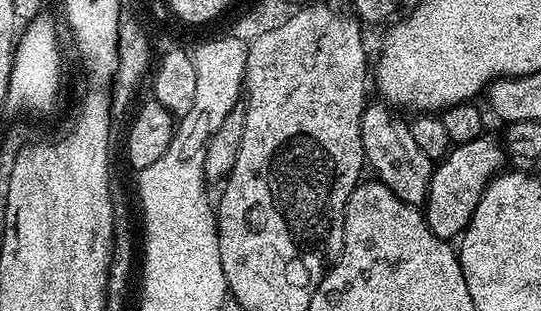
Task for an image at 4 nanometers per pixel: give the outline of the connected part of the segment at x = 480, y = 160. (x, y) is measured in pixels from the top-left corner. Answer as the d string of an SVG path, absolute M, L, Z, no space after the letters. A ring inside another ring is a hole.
M483 135L463 145L454 145L450 152L435 164L424 212L428 227L437 237L461 238L470 226L470 220L484 191L491 181L503 172L505 165L502 164L505 161L508 161L508 154L503 142L493 141L489 135Z

